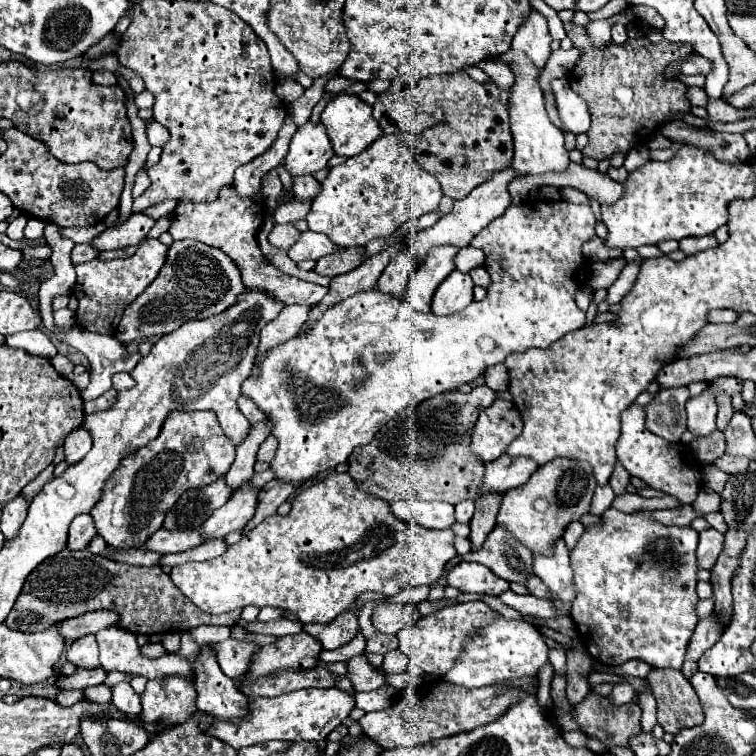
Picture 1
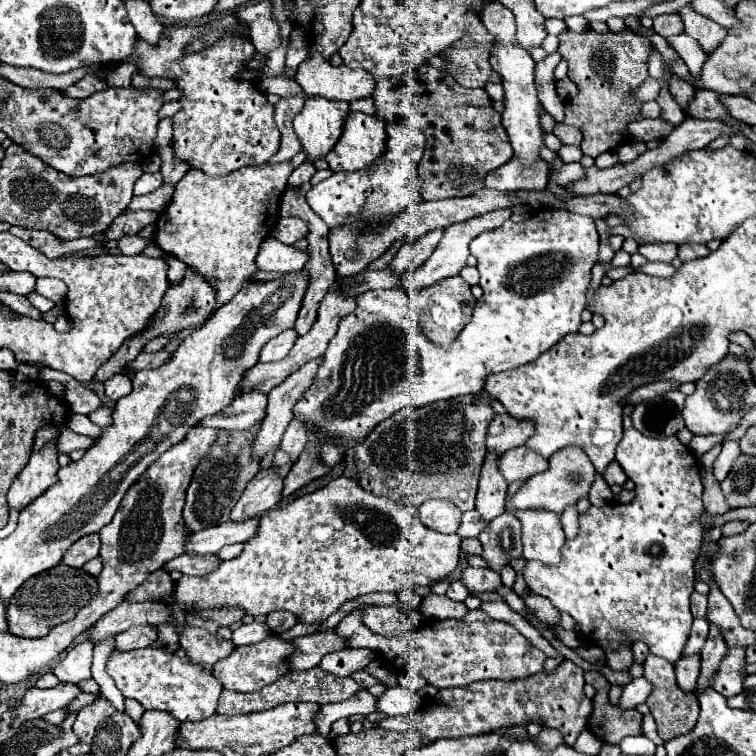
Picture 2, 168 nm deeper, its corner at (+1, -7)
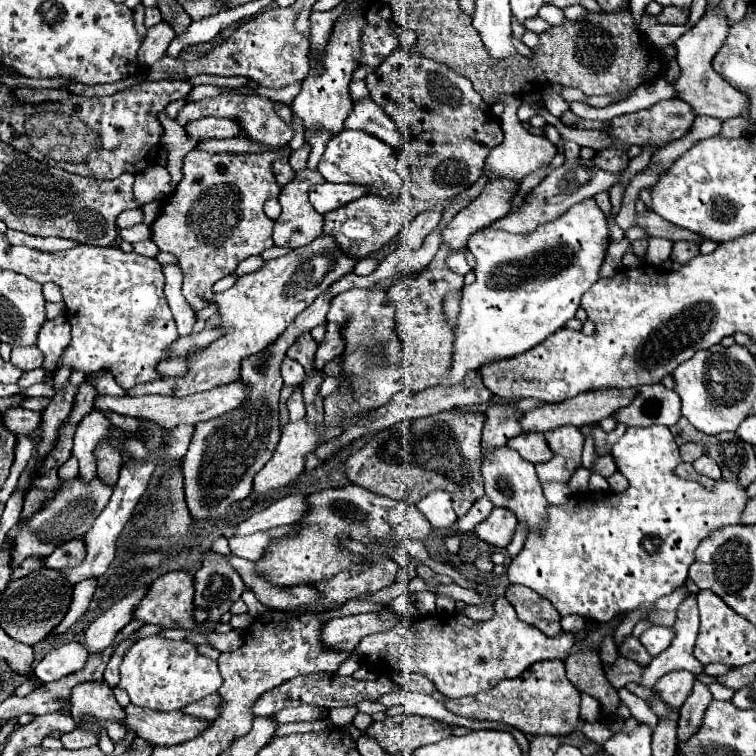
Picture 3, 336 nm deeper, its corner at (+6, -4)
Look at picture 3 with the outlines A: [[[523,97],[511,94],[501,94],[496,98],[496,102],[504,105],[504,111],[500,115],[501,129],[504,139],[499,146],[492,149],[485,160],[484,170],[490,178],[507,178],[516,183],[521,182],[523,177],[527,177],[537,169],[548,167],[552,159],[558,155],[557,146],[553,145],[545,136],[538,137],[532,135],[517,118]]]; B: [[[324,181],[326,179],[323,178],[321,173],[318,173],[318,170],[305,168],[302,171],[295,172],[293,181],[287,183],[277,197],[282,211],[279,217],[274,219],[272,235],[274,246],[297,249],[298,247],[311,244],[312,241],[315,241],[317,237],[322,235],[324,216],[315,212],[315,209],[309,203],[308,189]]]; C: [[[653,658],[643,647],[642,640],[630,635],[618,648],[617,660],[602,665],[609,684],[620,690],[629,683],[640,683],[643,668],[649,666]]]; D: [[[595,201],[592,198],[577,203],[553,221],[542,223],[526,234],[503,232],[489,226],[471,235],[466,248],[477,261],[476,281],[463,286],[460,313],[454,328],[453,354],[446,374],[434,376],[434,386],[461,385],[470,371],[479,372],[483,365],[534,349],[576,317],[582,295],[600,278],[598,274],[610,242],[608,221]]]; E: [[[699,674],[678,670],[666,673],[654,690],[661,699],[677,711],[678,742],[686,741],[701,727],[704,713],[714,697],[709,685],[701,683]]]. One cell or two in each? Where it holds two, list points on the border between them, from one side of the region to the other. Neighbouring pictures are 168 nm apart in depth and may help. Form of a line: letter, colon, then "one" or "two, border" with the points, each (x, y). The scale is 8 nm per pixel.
A: one
B: one
C: two, border (618, 656), (626, 656), (644, 667)
D: one
E: two, border (695, 676), (690, 693), (684, 699), (678, 711)

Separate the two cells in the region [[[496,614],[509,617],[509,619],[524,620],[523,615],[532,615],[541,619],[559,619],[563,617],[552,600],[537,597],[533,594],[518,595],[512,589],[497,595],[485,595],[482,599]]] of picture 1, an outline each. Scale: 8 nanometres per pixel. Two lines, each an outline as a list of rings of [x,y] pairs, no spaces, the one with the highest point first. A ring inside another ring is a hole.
[[[509,589],[505,594],[501,593],[500,597],[505,605],[517,610],[521,615],[532,615],[541,619],[559,619],[564,616],[555,609],[552,600],[537,597],[533,594],[518,595],[512,589]]]
[[[485,595],[482,599],[496,614],[503,615],[503,617],[509,617],[509,619],[524,620],[523,615],[521,615],[517,610],[512,609],[508,605],[505,605],[501,601],[501,597],[497,595]]]

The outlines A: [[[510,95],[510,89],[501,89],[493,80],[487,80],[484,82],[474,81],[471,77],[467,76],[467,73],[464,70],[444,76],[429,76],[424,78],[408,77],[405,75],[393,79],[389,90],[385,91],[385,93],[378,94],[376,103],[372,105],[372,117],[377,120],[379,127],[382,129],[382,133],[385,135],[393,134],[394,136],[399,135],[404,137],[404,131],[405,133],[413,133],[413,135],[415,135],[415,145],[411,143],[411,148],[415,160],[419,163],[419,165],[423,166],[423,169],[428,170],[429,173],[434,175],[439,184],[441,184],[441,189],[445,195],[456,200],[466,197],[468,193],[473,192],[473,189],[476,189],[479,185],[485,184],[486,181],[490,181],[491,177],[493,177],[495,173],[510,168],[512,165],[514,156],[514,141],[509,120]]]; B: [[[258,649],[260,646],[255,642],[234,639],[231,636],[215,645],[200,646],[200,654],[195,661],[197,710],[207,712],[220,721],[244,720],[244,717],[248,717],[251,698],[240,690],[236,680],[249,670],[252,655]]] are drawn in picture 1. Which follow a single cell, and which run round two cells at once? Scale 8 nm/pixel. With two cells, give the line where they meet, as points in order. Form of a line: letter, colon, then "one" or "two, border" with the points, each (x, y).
A: one
B: two, border (212, 645), (211, 647), (218, 666), (235, 681)

